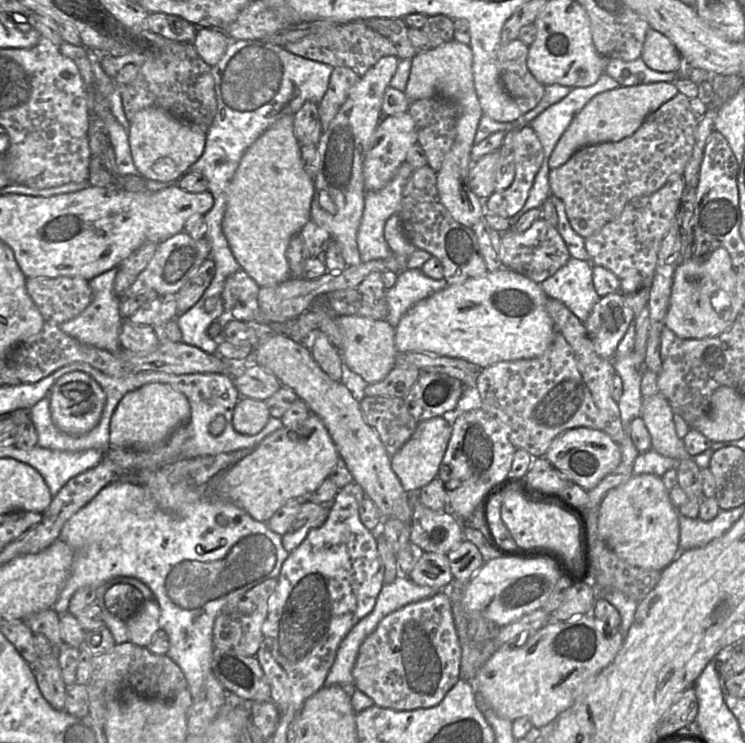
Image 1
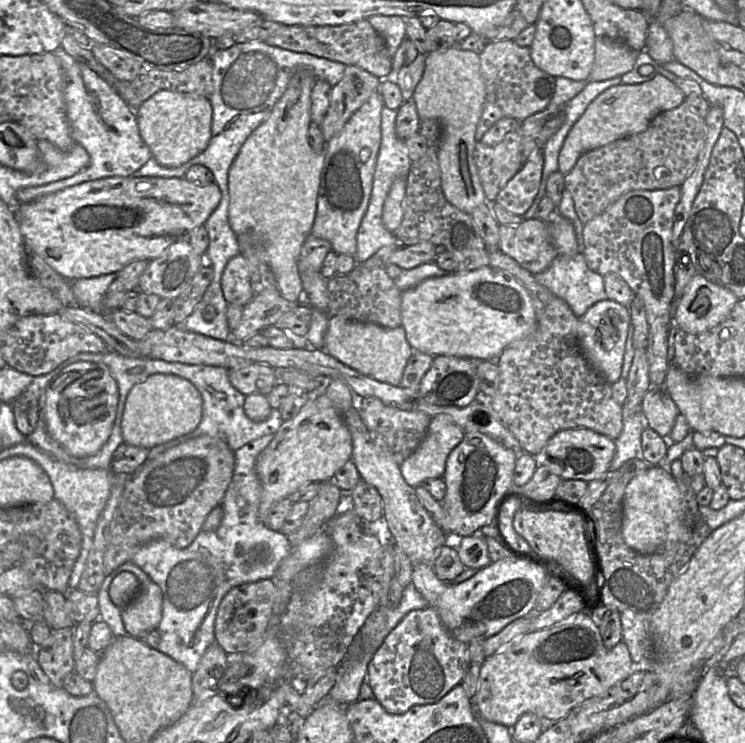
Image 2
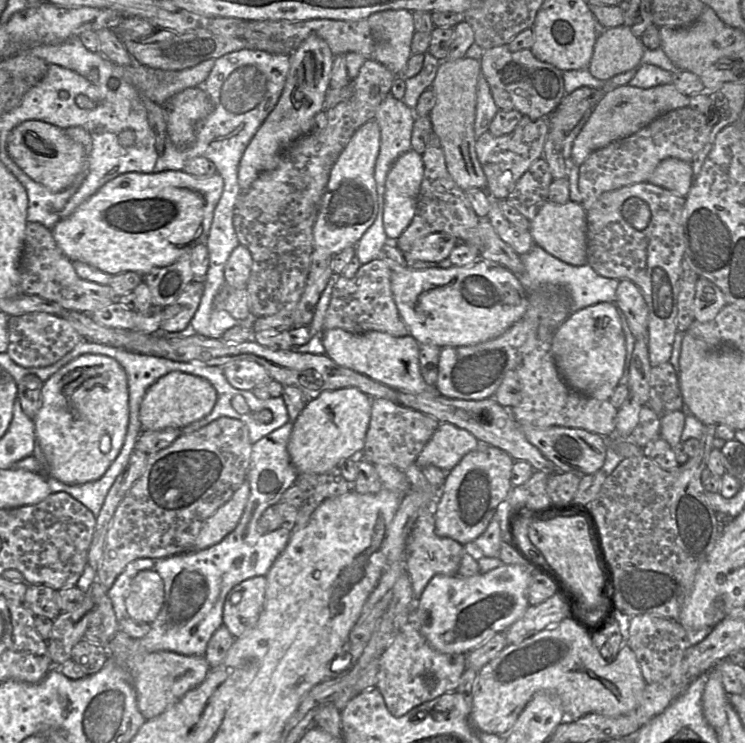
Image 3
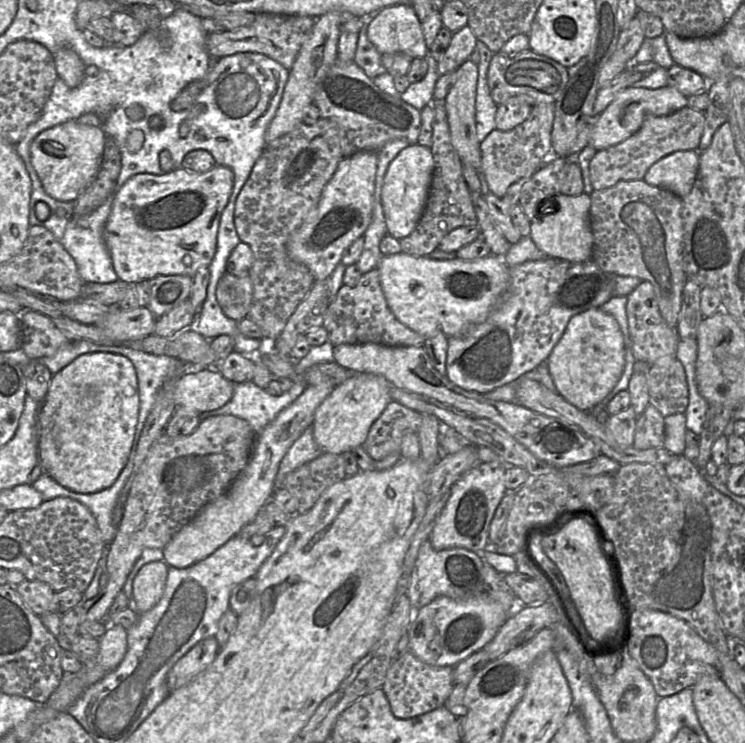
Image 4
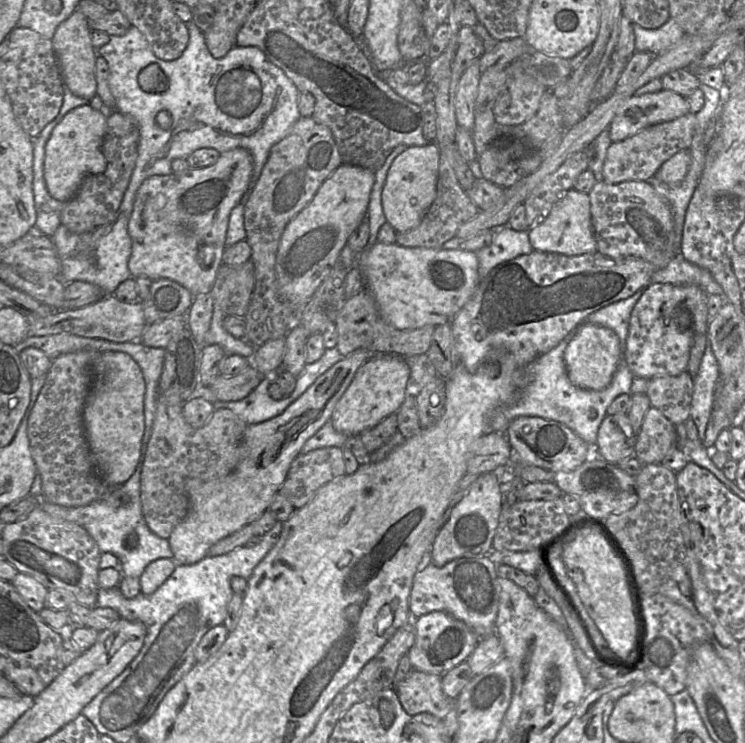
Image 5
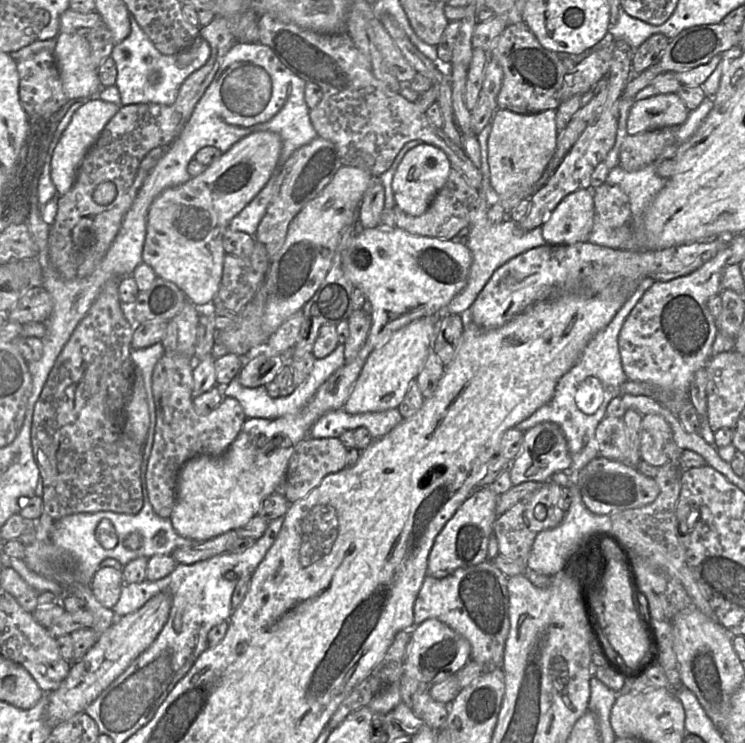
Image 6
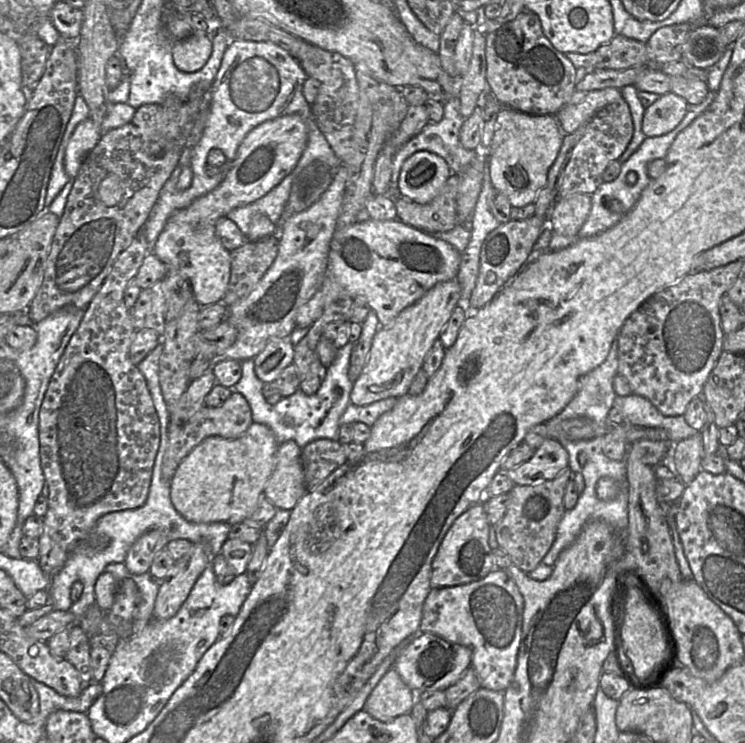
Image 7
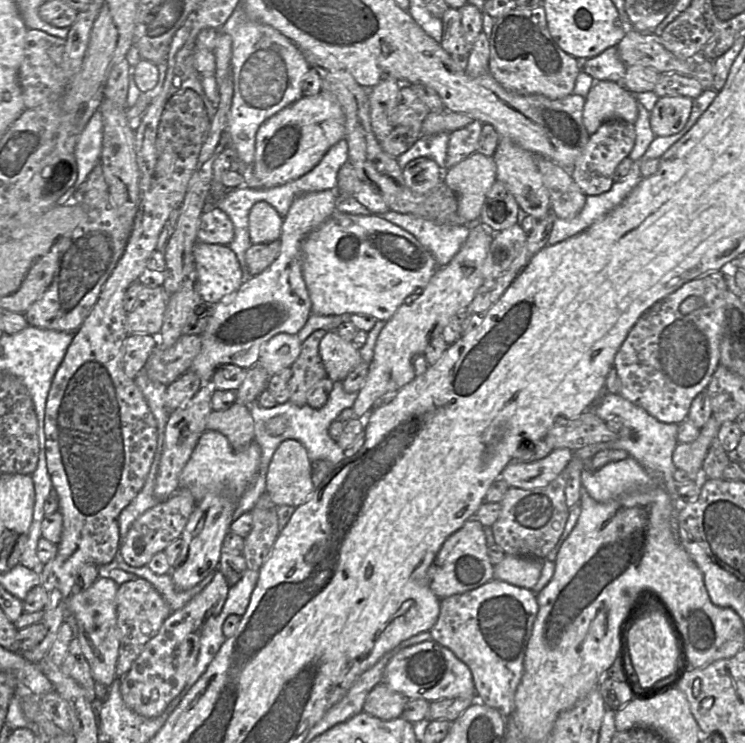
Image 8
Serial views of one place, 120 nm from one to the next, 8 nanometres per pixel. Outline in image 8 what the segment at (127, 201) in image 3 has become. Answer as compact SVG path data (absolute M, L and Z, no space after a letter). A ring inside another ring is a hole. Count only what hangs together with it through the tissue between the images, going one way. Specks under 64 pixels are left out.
M320 91L314 96L302 96L285 107L258 129L253 172L259 188L271 188L294 181L311 171L328 150L346 135L345 113L330 93ZM197 241L193 253L202 301L216 304L236 293L248 278L228 245Z

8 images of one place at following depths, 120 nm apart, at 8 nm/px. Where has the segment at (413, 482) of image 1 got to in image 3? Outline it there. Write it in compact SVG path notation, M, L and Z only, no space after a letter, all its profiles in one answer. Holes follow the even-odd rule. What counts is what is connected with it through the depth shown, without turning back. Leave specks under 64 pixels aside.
M442 422L414 463L421 469L433 465L449 472L466 454L479 446L479 441L470 432Z

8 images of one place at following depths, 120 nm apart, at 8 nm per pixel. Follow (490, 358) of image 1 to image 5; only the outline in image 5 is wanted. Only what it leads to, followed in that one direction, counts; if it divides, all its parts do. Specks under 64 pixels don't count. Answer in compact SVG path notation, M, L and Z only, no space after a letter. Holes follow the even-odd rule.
M376 242L358 254L356 267L365 279L383 319L399 330L451 323L475 293L479 283L474 252L424 247L403 247Z

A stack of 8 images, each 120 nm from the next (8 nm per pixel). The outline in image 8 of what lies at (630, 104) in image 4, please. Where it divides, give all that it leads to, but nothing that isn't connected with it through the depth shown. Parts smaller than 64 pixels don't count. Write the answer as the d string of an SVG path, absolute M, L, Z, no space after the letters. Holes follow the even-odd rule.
M685 96L661 97L650 111L650 126L656 137L678 133L685 126L693 99Z

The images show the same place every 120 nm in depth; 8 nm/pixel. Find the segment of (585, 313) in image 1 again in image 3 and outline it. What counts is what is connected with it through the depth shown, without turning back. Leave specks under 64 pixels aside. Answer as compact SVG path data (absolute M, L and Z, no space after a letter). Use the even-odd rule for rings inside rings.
M534 245L527 254L520 256L520 259L524 268L515 276L527 293L537 290L565 292L570 299L571 313L598 303L615 303L619 280L600 276L588 263L572 266L547 253L538 245Z

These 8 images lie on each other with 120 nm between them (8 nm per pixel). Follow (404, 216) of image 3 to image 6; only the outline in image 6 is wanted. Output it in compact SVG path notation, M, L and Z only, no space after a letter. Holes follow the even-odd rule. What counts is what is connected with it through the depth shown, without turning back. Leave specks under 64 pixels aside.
M426 143L410 149L403 157L392 179L396 205L408 215L422 215L446 183L450 170L450 161L441 149Z

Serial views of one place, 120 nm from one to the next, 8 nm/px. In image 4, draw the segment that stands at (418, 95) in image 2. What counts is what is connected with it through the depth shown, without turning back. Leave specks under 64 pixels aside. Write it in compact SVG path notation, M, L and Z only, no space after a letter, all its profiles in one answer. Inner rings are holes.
M466 60L455 71L455 80L443 100L451 142L462 161L462 165L469 165L479 172L481 171L481 152L477 138L475 116L478 65L471 60Z

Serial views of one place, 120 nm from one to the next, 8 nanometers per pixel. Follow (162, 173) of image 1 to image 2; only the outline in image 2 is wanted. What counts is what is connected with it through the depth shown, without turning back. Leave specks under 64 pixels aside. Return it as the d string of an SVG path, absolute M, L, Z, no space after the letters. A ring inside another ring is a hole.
M160 90L135 111L139 133L152 157L163 167L176 168L202 153L211 138L212 105L210 99Z

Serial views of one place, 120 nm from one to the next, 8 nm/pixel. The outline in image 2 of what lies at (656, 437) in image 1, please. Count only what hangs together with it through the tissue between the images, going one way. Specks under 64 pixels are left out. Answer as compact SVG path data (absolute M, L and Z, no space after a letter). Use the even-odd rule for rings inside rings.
M651 387L646 392L641 411L649 428L668 439L679 412L662 387Z

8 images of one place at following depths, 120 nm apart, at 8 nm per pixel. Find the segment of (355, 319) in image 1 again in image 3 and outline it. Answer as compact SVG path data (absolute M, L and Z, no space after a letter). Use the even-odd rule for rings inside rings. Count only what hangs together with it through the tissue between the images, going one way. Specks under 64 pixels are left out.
M335 328L323 331L322 343L325 355L340 366L364 374L398 391L439 395L435 386L427 384L421 375L420 344L410 335L395 337L380 331L356 334Z

